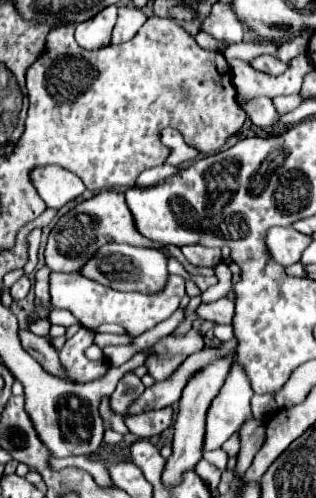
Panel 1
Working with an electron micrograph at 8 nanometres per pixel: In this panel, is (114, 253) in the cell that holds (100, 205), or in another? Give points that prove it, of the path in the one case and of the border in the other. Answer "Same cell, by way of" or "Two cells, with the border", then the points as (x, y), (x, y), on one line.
Two cells, with the border (78, 273), (81, 266), (84, 266), (89, 261), (89, 258), (92, 258), (98, 249), (101, 249), (101, 246), (108, 245), (109, 242), (158, 249)

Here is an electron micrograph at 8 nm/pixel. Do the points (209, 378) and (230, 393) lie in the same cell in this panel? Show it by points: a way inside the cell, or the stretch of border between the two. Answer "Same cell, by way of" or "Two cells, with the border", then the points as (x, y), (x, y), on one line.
Two cells, with the border (208, 411), (215, 396), (220, 394), (221, 388), (225, 384), (227, 376), (229, 376), (230, 367), (234, 362)

